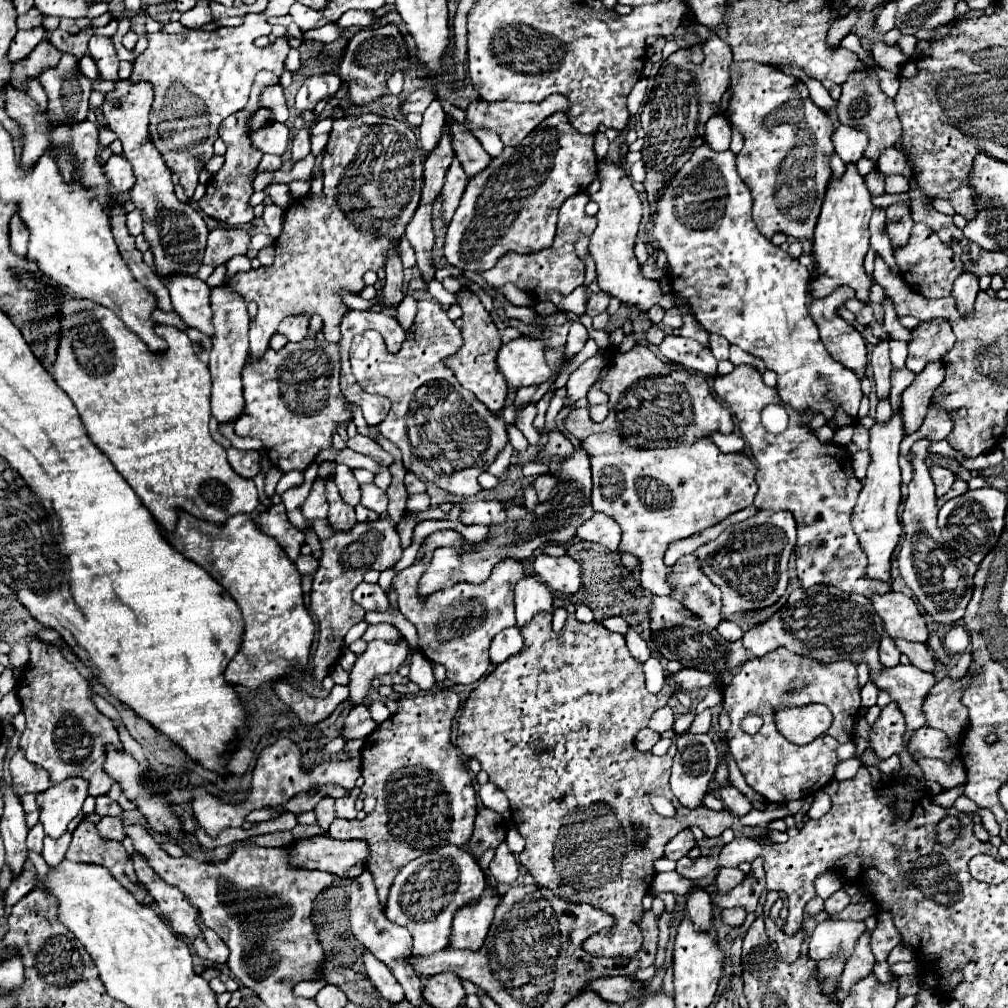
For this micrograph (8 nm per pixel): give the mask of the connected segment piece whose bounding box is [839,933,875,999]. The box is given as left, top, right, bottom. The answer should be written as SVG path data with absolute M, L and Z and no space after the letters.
M863 933L863 937L855 945L855 953L851 955L851 961L845 963L845 971L841 975L841 985L839 985L839 999L845 999L855 983L865 979L875 965L875 957L869 947L869 933Z

